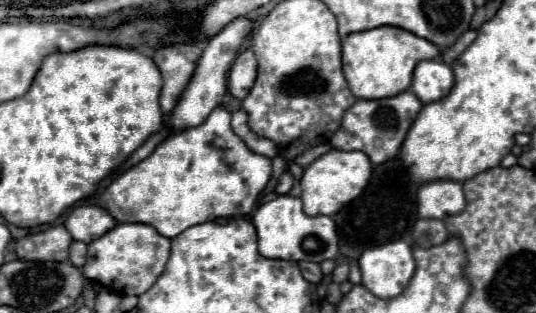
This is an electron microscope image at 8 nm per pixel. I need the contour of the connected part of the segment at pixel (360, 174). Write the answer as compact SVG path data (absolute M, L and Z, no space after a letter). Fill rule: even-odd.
M331 149L329 153L317 157L311 165L305 167L301 177L301 201L307 215L335 215L341 207L357 199L369 183L371 163L363 151L339 151Z

